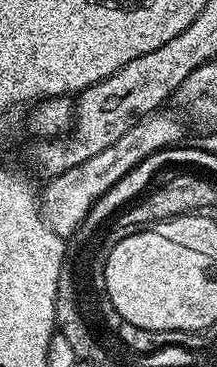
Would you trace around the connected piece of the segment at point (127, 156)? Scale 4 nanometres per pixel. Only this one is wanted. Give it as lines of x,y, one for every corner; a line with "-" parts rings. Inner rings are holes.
165,112
150,113
142,121
134,123
127,135
115,139
111,147
99,151
99,155
91,155
87,163
79,163
79,167
63,171
46,184
49,186
40,194
39,204
42,217
48,221
55,235
69,239
76,229
80,230
84,226
85,216
91,211
93,204
107,191
111,191
111,187
115,187
115,183
119,183
119,179
123,179
127,171
131,171
160,149
177,147
184,142
181,141
185,137
184,123
175,114

